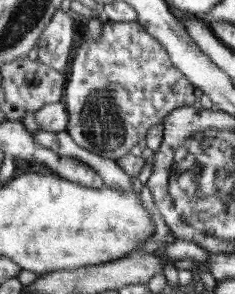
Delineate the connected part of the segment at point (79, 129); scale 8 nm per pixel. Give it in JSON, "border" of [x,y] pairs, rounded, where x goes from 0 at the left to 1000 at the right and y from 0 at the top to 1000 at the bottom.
{"border":[[[587,71],[468,75],[430,95],[421,129],[366,122],[328,167],[302,255],[281,272],[268,347],[294,388],[281,449],[323,493],[400,527],[489,544],[549,527],[651,425],[757,364],[843,357],[830,293],[753,235],[711,170],[617,105]]]}

